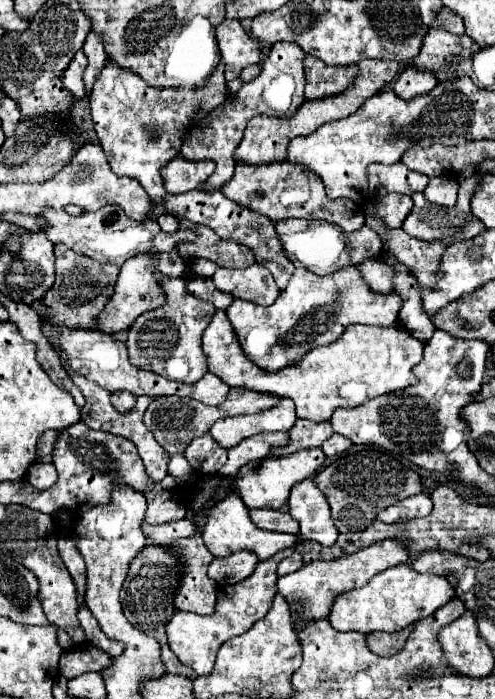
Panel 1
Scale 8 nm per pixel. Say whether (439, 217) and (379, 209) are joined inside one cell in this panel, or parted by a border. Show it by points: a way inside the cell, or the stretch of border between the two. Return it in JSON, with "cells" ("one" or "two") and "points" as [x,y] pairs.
{"cells":"two","points":[[402,229],[403,222],[405,222],[405,218],[409,216],[409,212],[411,212],[411,208],[413,208],[413,198],[411,198],[411,196]]}

